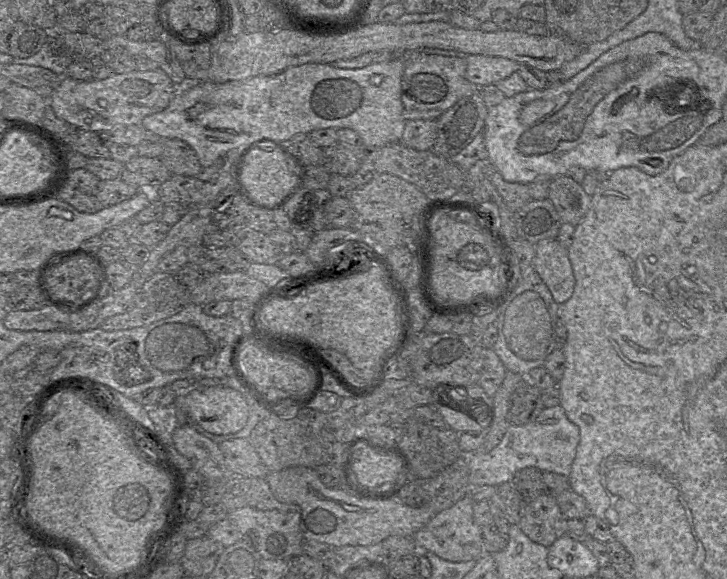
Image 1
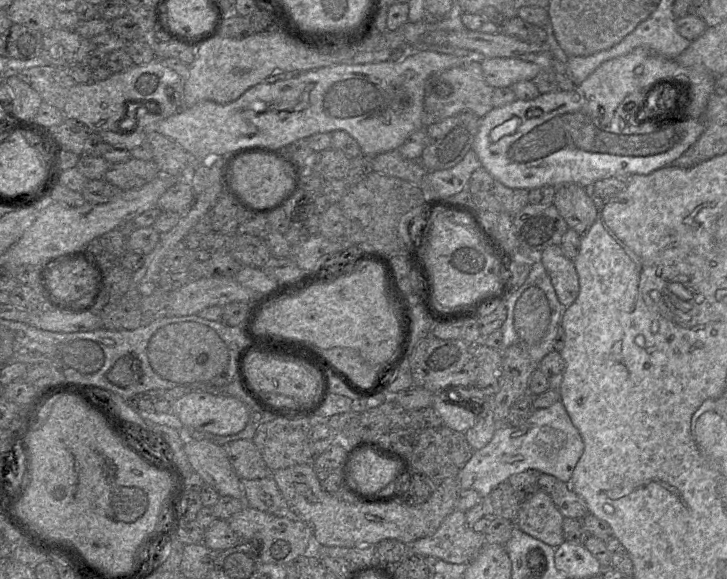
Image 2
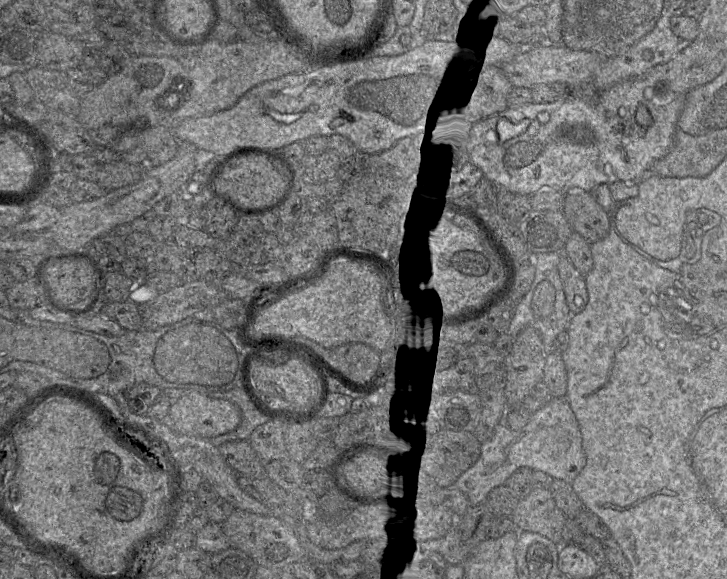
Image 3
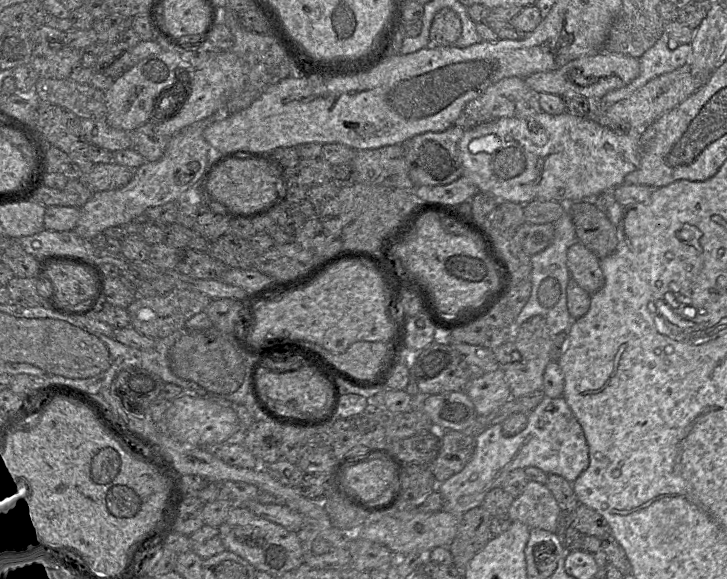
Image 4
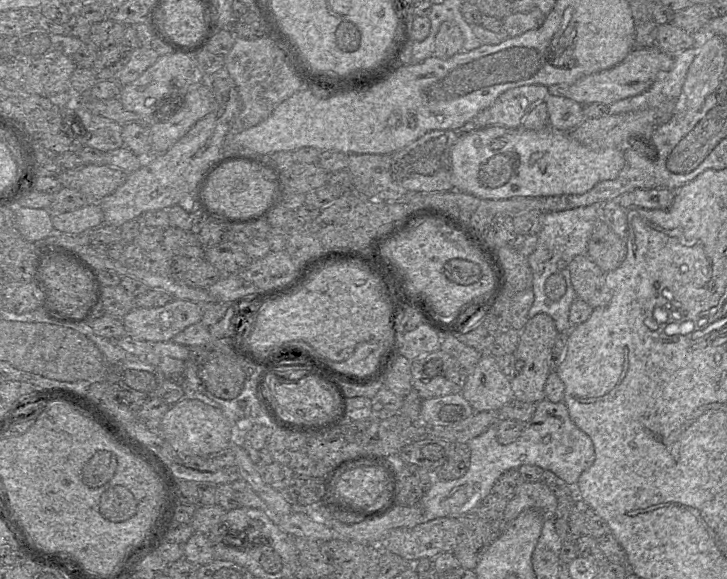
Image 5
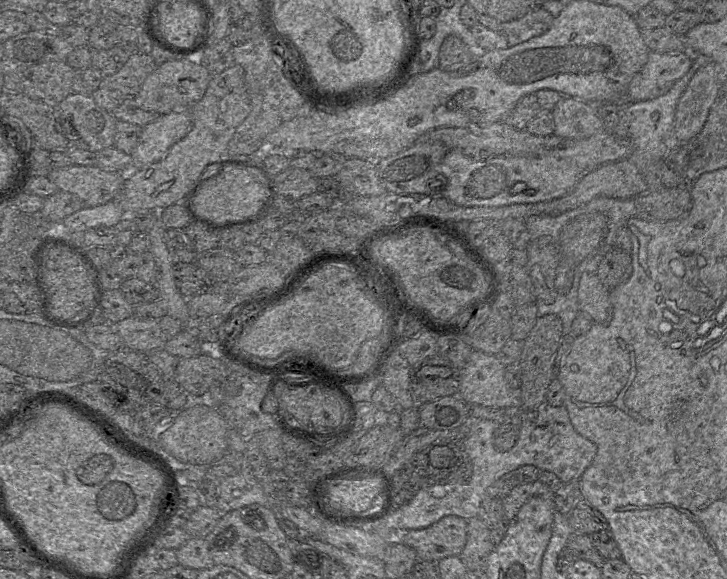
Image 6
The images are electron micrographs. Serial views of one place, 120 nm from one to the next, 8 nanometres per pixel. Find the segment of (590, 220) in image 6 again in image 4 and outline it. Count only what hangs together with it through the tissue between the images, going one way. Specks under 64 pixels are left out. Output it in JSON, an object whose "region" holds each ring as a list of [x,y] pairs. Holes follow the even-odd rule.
{"region":[[[566,211],[553,225],[555,235],[552,243],[543,251],[531,256],[532,291],[527,303],[515,318],[513,329],[534,316],[542,316],[546,320],[551,334],[556,336],[567,331],[572,323],[572,317],[567,308],[567,285],[571,277],[567,267],[567,251],[578,240],[569,212]]]}

